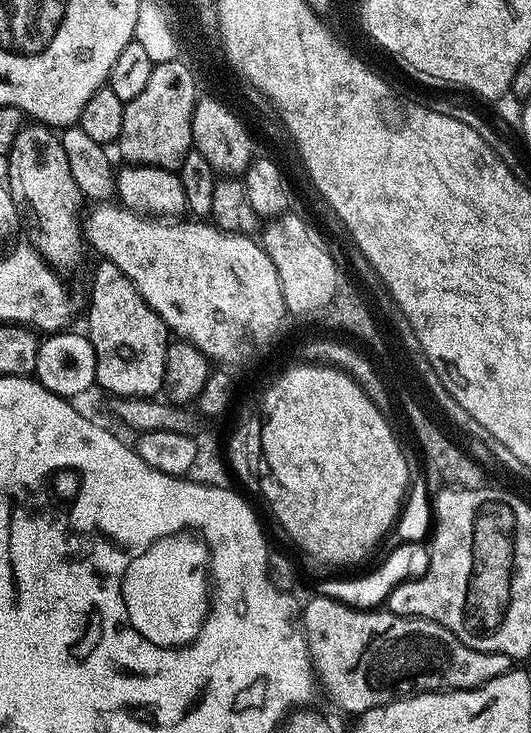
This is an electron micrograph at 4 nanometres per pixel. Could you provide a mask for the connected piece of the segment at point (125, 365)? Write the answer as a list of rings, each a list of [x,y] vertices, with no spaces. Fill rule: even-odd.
[[[106,259],[99,261],[92,276],[92,301],[88,304],[86,335],[97,358],[96,381],[112,396],[155,397],[164,387],[164,359],[170,333],[162,318],[142,298],[142,294]]]

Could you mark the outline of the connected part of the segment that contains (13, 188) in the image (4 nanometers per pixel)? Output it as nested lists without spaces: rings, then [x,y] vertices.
[[[32,122],[21,127],[20,133],[14,138],[10,150],[6,154],[8,160],[8,177],[6,183],[8,193],[14,198],[16,211],[22,217],[23,227],[28,227],[27,239],[30,241],[36,253],[41,256],[58,274],[72,272],[84,264],[84,248],[86,252],[86,241],[84,238],[84,225],[81,217],[76,217],[76,211],[82,203],[82,195],[74,182],[70,172],[69,159],[63,149],[61,137],[51,127],[39,122]]]

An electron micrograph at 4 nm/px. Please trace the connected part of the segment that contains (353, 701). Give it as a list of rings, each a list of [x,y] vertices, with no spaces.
[[[319,594],[313,595],[313,597],[313,600],[305,608],[303,605],[302,608],[302,627],[304,629],[304,639],[308,641],[308,657],[312,659],[312,670],[319,687],[321,684],[328,691],[329,698],[344,712],[359,714],[371,708],[389,704],[392,700],[401,696],[410,696],[418,692],[442,692],[461,688],[477,688],[502,674],[506,674],[514,666],[514,661],[506,654],[501,652],[483,652],[466,646],[466,642],[462,642],[457,636],[450,634],[450,630],[446,630],[446,626],[438,626],[438,622],[419,620],[417,616],[399,616],[387,610],[360,611],[344,605],[340,601],[331,600],[330,597],[324,597]]]

